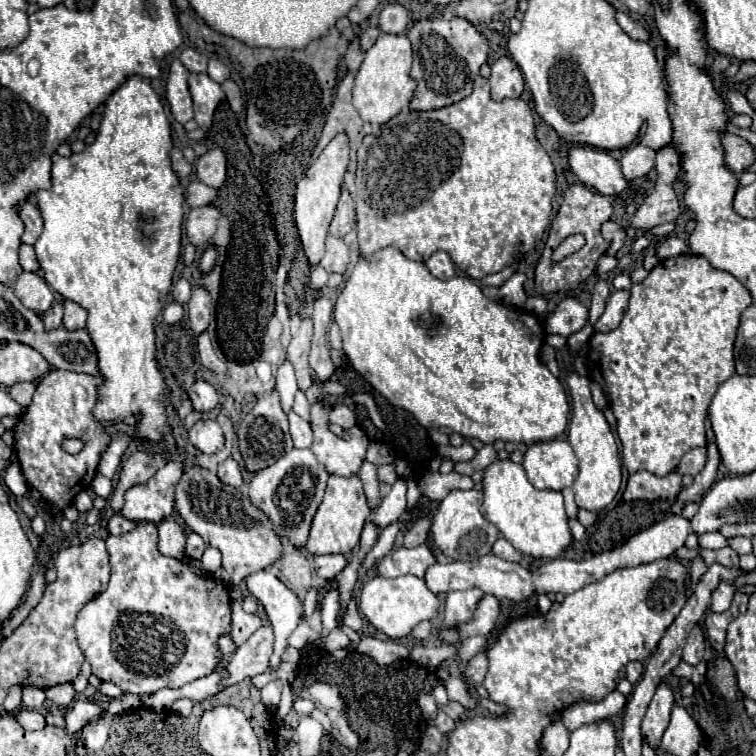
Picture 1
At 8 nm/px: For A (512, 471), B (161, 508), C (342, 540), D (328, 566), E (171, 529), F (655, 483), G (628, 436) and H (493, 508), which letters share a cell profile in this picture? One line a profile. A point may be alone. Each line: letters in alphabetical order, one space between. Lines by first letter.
A H
B
C
D
E
F
G

